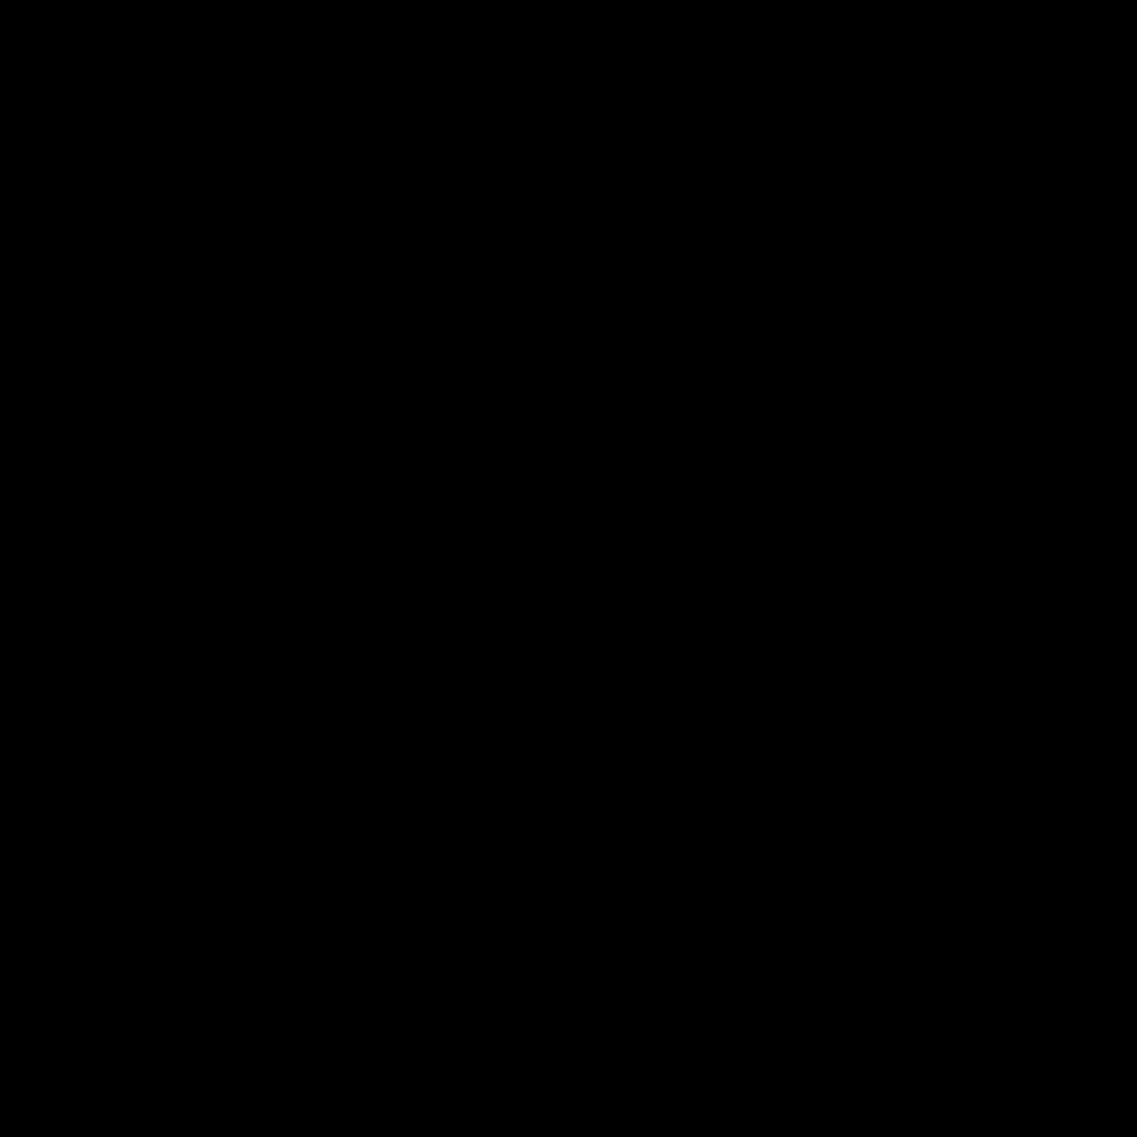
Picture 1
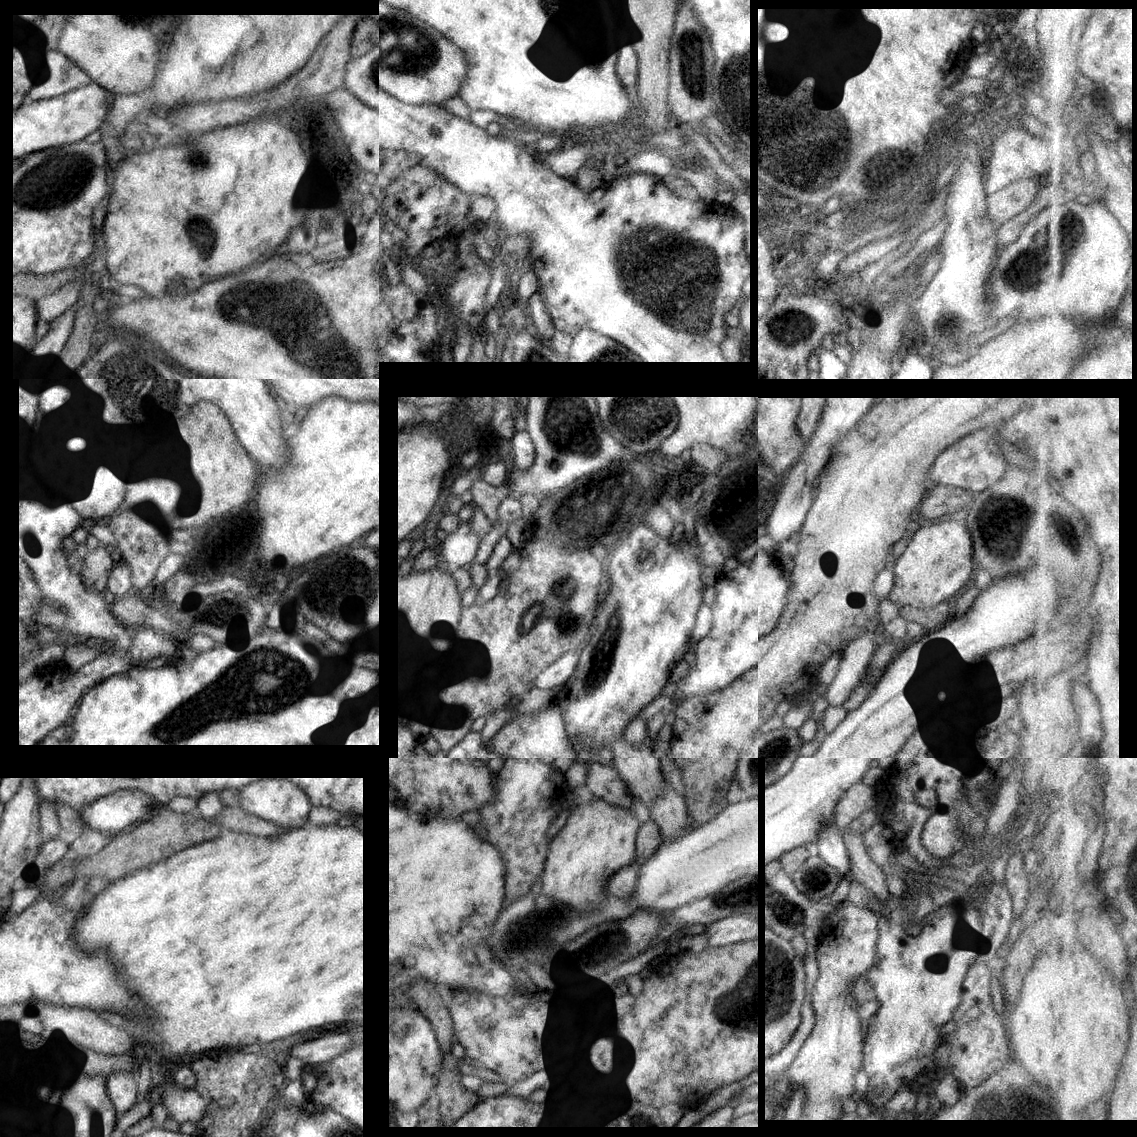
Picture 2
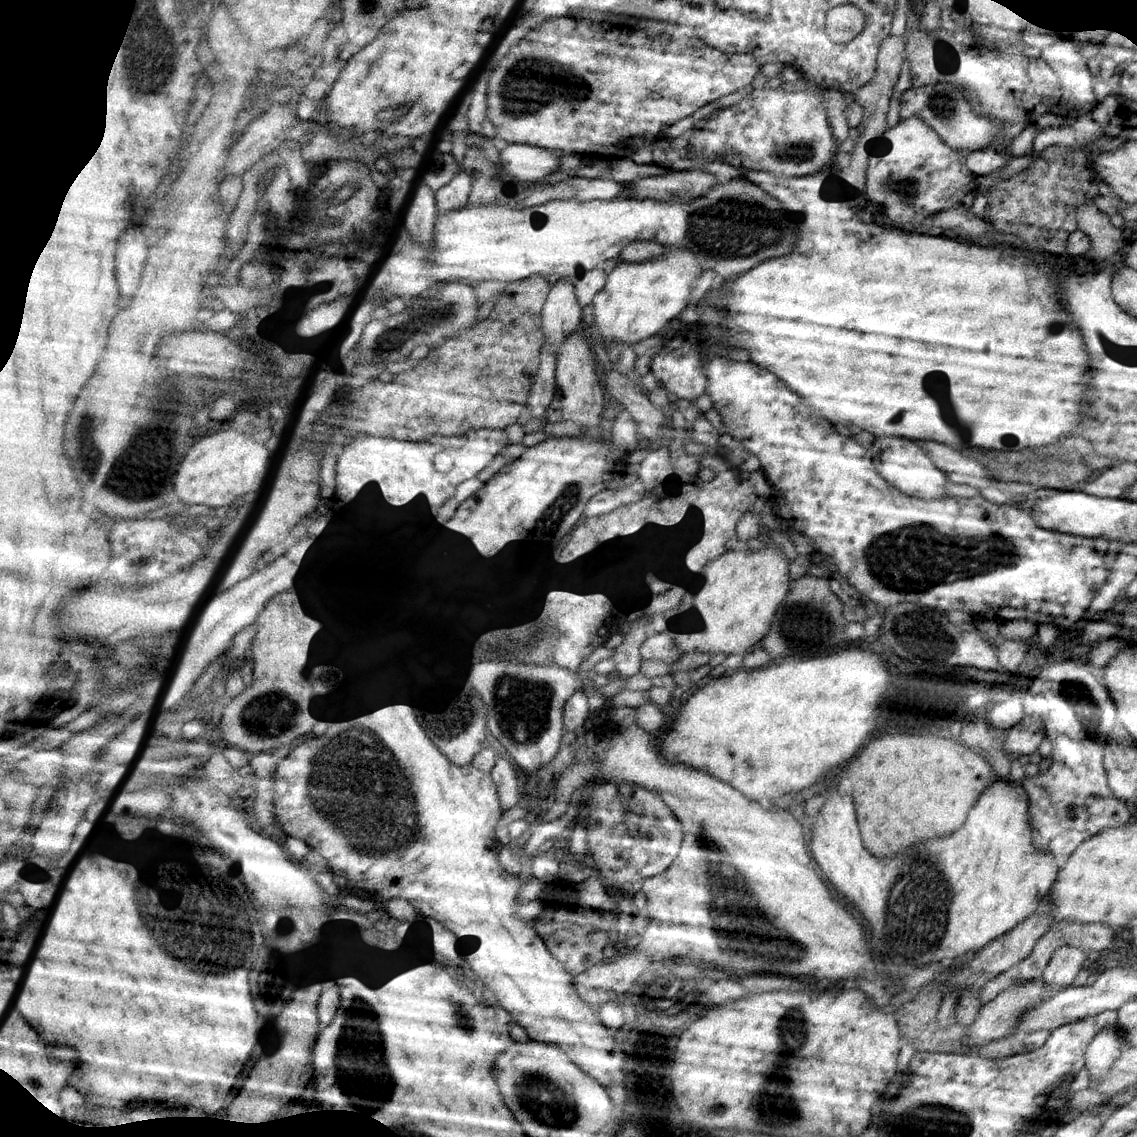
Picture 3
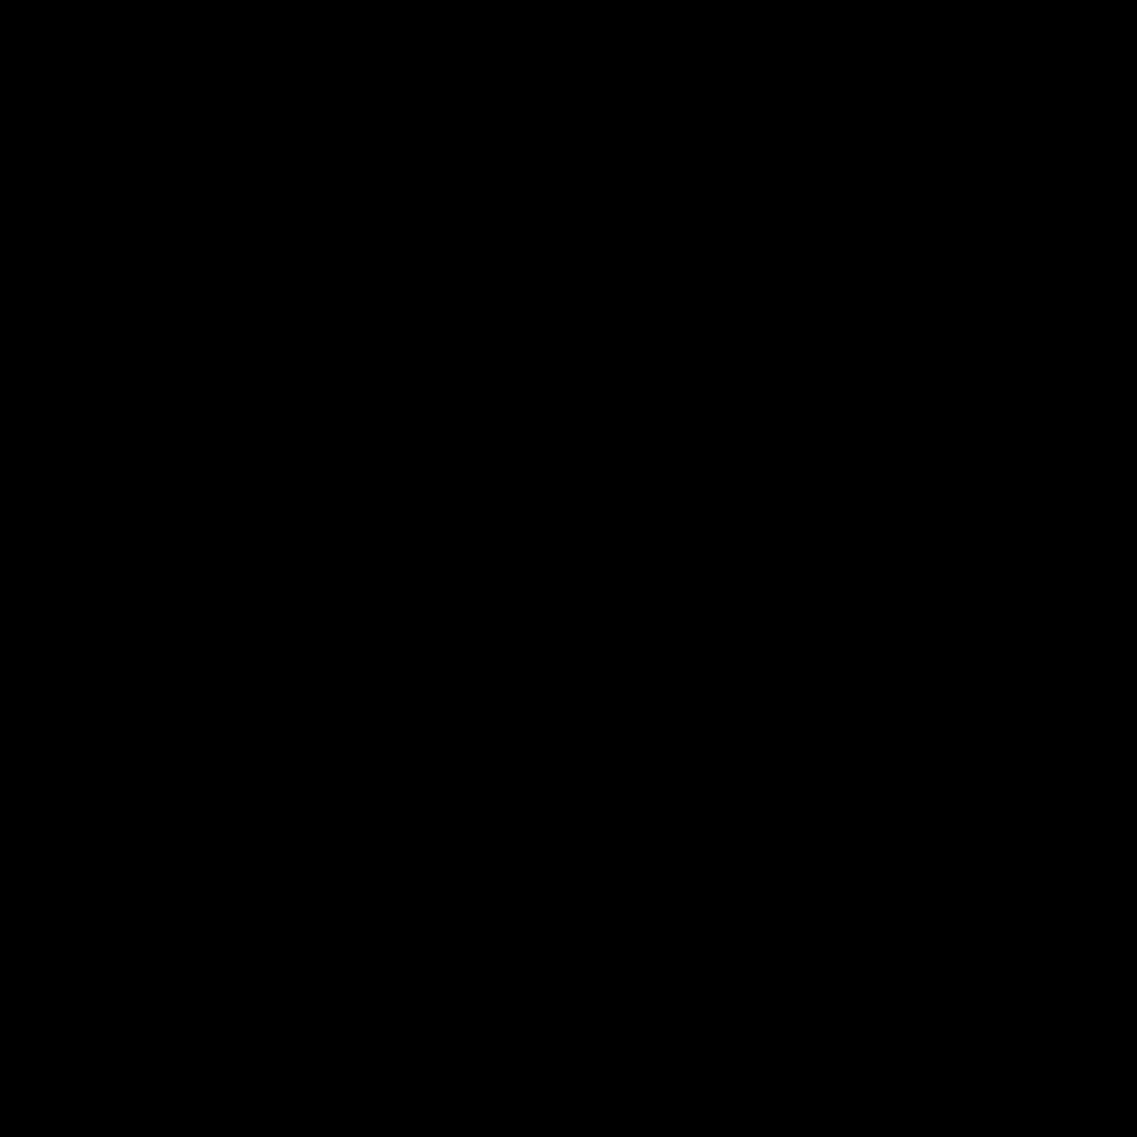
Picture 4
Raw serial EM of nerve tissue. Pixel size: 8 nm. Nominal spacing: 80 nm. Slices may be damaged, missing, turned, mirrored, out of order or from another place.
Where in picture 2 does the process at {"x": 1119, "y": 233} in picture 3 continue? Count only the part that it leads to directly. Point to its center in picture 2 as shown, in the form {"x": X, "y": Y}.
{"x": 183, "y": 1105}

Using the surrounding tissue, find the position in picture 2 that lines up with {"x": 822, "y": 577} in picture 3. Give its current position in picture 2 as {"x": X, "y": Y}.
{"x": 342, "y": 636}

